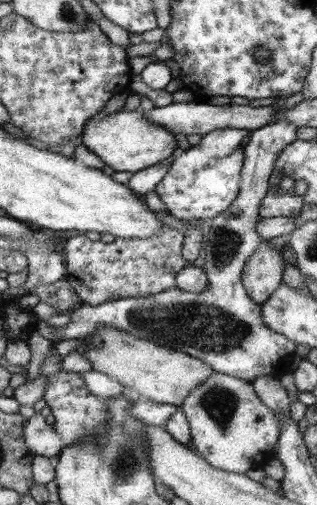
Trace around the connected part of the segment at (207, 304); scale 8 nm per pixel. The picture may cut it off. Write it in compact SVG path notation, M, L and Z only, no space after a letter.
M273 120L273 124L265 124L263 128L251 131L251 137L248 144L243 148L243 168L241 168L241 178L239 180L239 194L233 201L233 204L215 218L211 218L211 230L204 237L204 265L201 266L207 275L207 290L196 294L180 291L177 287L169 288L165 292L148 295L147 297L125 297L123 299L105 301L97 306L81 304L69 314L71 321L65 328L53 327L57 332L59 340L53 340L53 343L62 340L71 340L71 338L82 339L87 335L93 334L97 326L115 327L124 329L125 332L132 333L143 339L149 339L156 343L177 349L179 352L189 353L199 360L207 361L217 372L237 377L238 379L251 383L257 376L280 376L285 373L292 373L291 361L296 356L296 344L287 337L273 332L264 323L262 304L257 303L249 296L248 289L243 283L244 268L260 250L260 244L264 238L257 232L256 228L262 219L260 208L264 202L265 195L270 191L270 176L277 156L281 154L283 148L293 144L297 140L295 132L297 126L291 122L283 120Z

